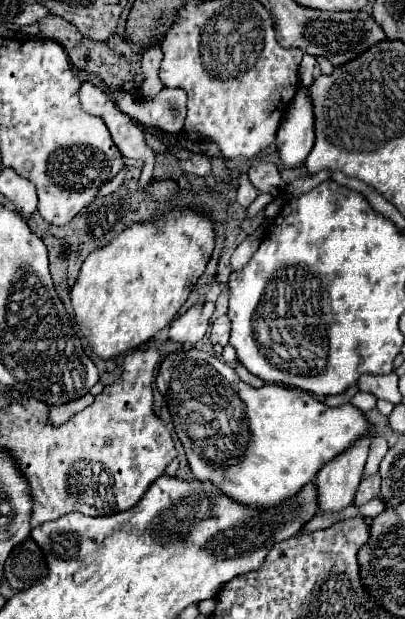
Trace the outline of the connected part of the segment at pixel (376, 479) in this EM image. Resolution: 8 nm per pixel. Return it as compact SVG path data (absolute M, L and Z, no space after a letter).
M374 473L370 477L364 477L358 485L358 491L356 491L356 497L354 497L354 503L356 505L364 505L368 503L370 499L378 497L378 491L380 491L380 473Z

